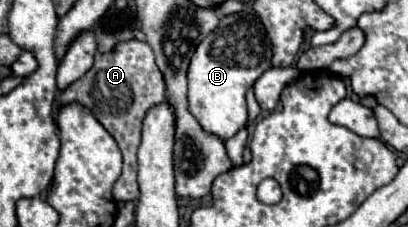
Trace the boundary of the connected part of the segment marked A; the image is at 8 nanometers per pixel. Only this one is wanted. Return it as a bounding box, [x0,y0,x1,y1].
[58,40,166,202]

